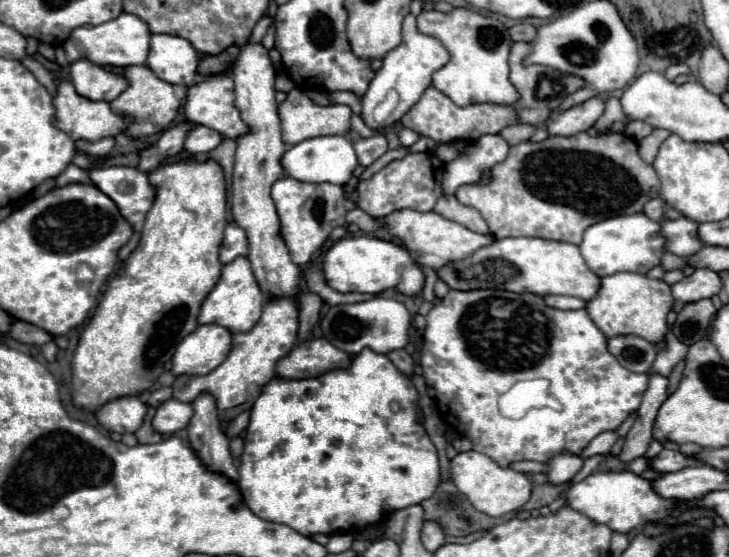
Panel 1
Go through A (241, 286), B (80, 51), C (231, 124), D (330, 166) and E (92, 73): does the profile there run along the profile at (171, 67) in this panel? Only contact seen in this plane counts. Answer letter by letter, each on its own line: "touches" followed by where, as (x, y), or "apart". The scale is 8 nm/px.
A: apart
B: touches (148, 48)
C: touches (192, 84)
D: apart
E: apart

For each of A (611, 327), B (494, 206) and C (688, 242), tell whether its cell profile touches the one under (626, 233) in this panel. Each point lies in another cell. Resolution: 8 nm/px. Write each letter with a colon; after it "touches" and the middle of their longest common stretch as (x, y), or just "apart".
A: touches (623, 271)
B: touches (607, 218)
C: touches (661, 237)

